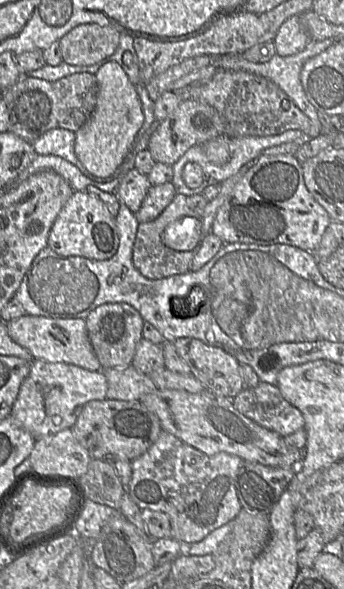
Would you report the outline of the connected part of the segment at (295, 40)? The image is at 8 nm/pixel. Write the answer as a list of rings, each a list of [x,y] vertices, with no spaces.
[[[292,16],[280,26],[273,42],[276,54],[284,57],[303,51],[311,38],[303,30],[299,16]]]

